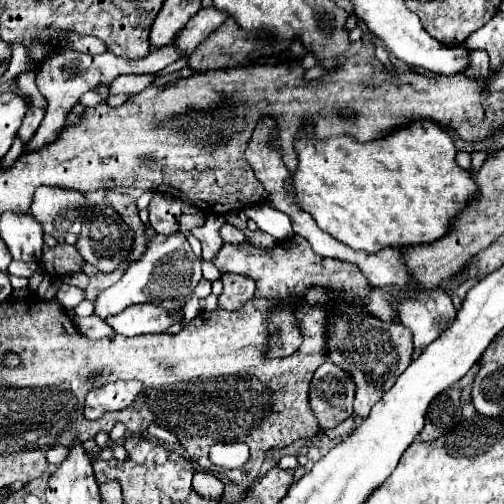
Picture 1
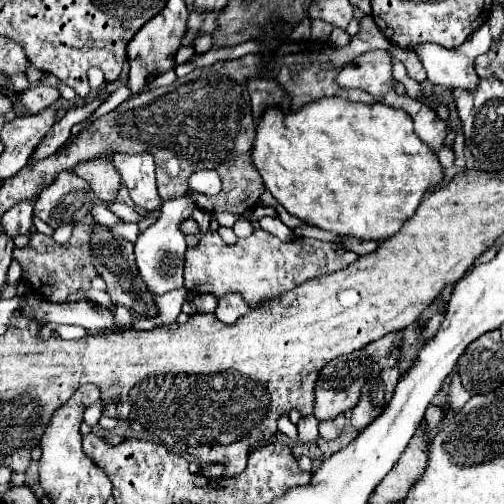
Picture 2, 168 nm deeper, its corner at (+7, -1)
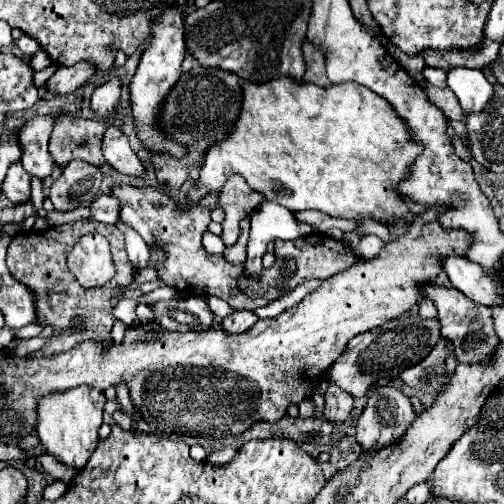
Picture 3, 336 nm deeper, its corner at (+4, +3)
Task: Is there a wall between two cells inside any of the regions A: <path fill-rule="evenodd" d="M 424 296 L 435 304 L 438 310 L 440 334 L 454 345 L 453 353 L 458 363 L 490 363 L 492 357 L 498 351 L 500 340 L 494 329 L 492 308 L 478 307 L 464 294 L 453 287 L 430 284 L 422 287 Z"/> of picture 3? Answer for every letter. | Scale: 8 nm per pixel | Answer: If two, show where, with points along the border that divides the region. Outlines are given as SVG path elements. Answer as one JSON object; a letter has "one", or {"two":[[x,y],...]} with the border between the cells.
{"A":"one"}

